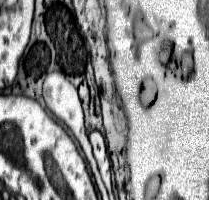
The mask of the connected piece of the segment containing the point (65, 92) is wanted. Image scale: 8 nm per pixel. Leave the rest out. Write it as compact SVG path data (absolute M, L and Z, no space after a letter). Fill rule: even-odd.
M62 70L46 71L46 74L44 74L43 98L46 100L48 110L60 122L64 122L70 128L70 132L74 134L74 138L80 142L82 152L84 152L88 164L92 166L92 172L96 174L94 156L92 156L92 148L90 148L90 142L88 142L88 132L84 128L82 102L80 102L78 90L70 84L68 76Z

